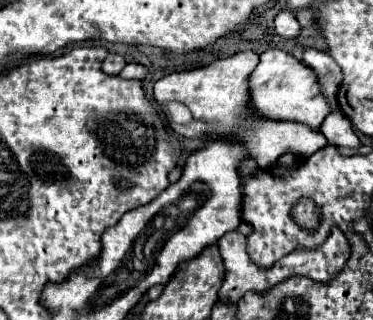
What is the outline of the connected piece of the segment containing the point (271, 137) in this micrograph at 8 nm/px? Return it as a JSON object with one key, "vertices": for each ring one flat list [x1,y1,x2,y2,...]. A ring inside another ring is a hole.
{"vertices":[[239,51,231,57,225,57,221,61,215,61,207,67,191,69,191,71,175,71,165,75,163,79,155,81,153,87,153,97,157,105,161,107,163,113,167,113,167,101,181,101,185,103,193,117,195,117,195,131,189,131,189,127,183,125,173,125,173,131,183,135,183,137,197,137,197,139,207,139,207,137,235,137,245,147,249,149,249,155,263,167,271,167,277,163,277,159,291,151,297,155,313,155,315,151,323,149,327,145,327,139,323,133,307,129,305,125,299,123,273,123,273,121,255,121,251,113,247,111,247,77,251,71,257,67,259,55,253,51],[205,123,205,125,197,125]]}

